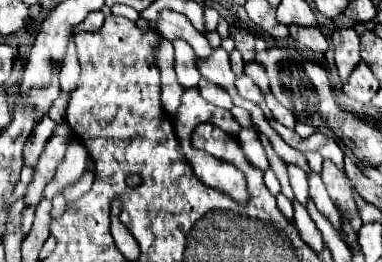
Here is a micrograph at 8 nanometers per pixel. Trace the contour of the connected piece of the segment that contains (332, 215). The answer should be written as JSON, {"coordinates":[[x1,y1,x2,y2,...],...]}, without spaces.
{"coordinates":[[318,173,308,175,308,183,310,183,310,197,312,197,316,209,336,227,336,231,338,231,340,237,344,239,344,231,342,231,342,225,340,225,340,211,332,205,330,197,328,197,328,193,326,193,326,189,324,189,324,183,322,183,320,175,318,175]]}

